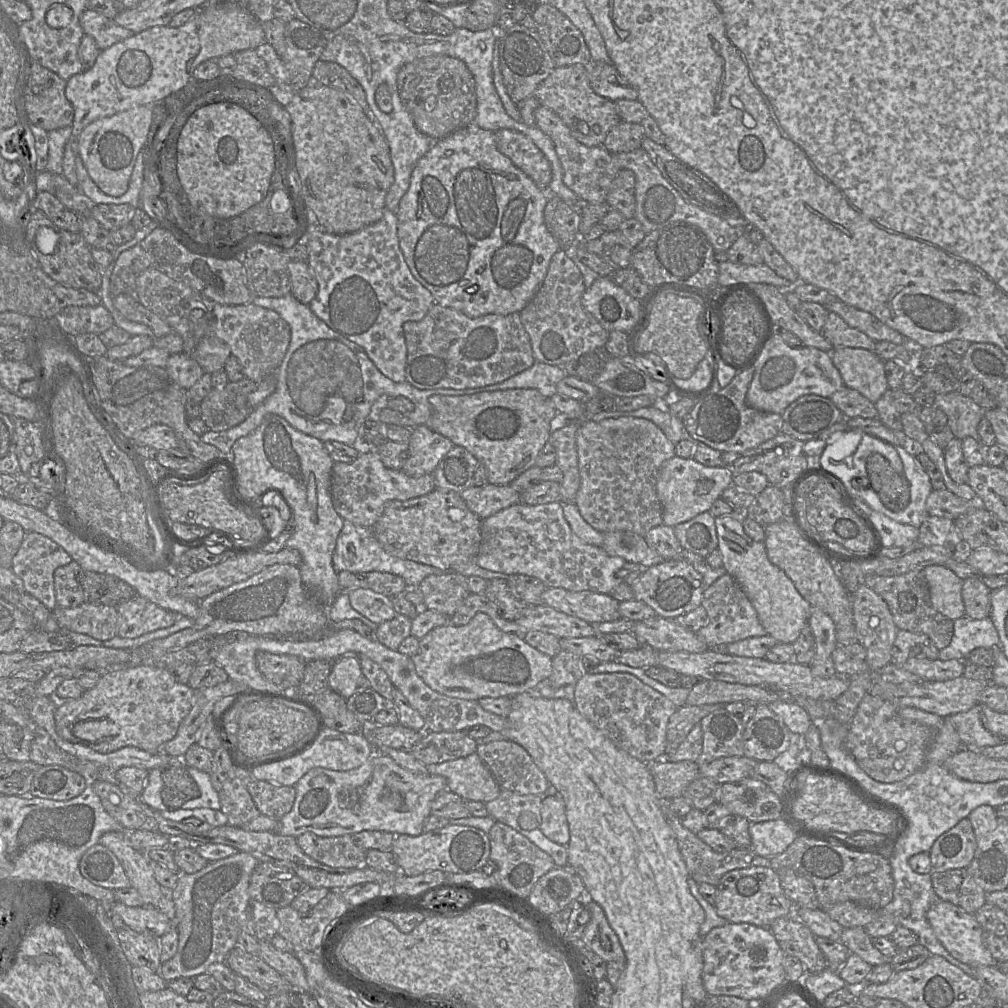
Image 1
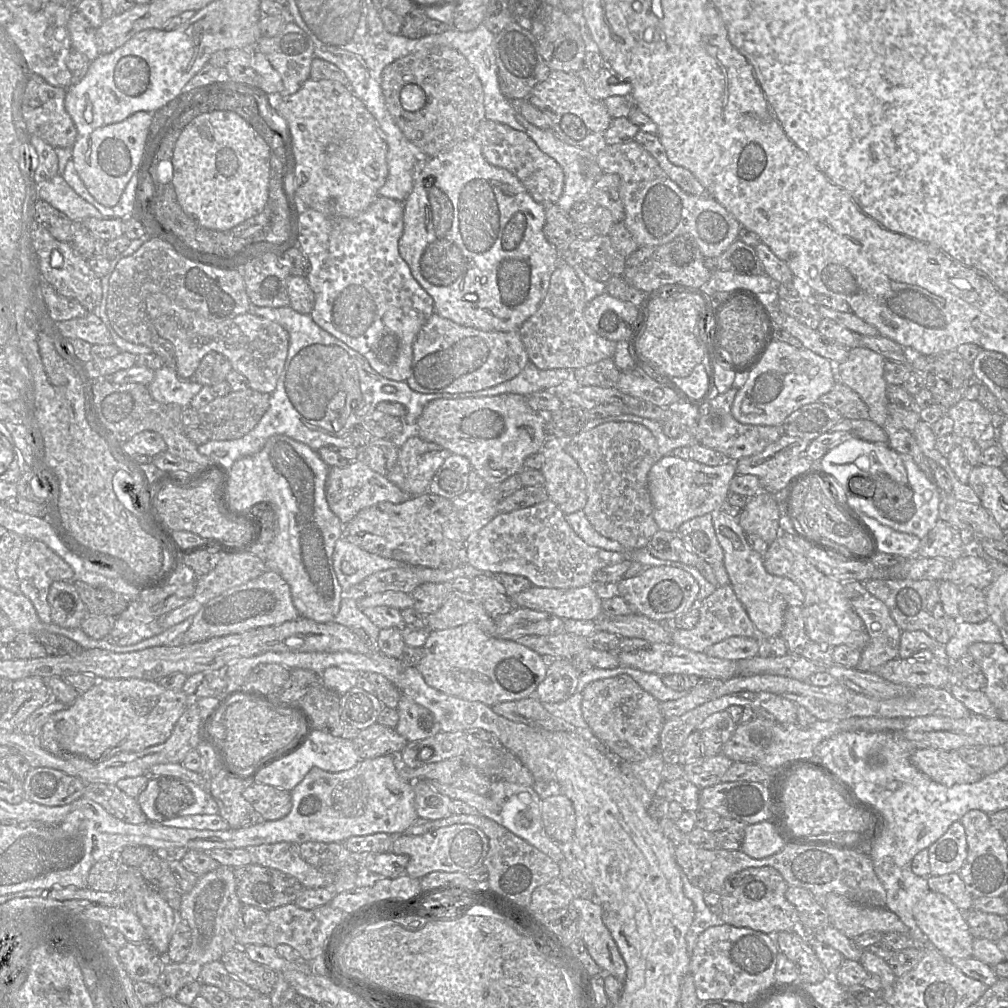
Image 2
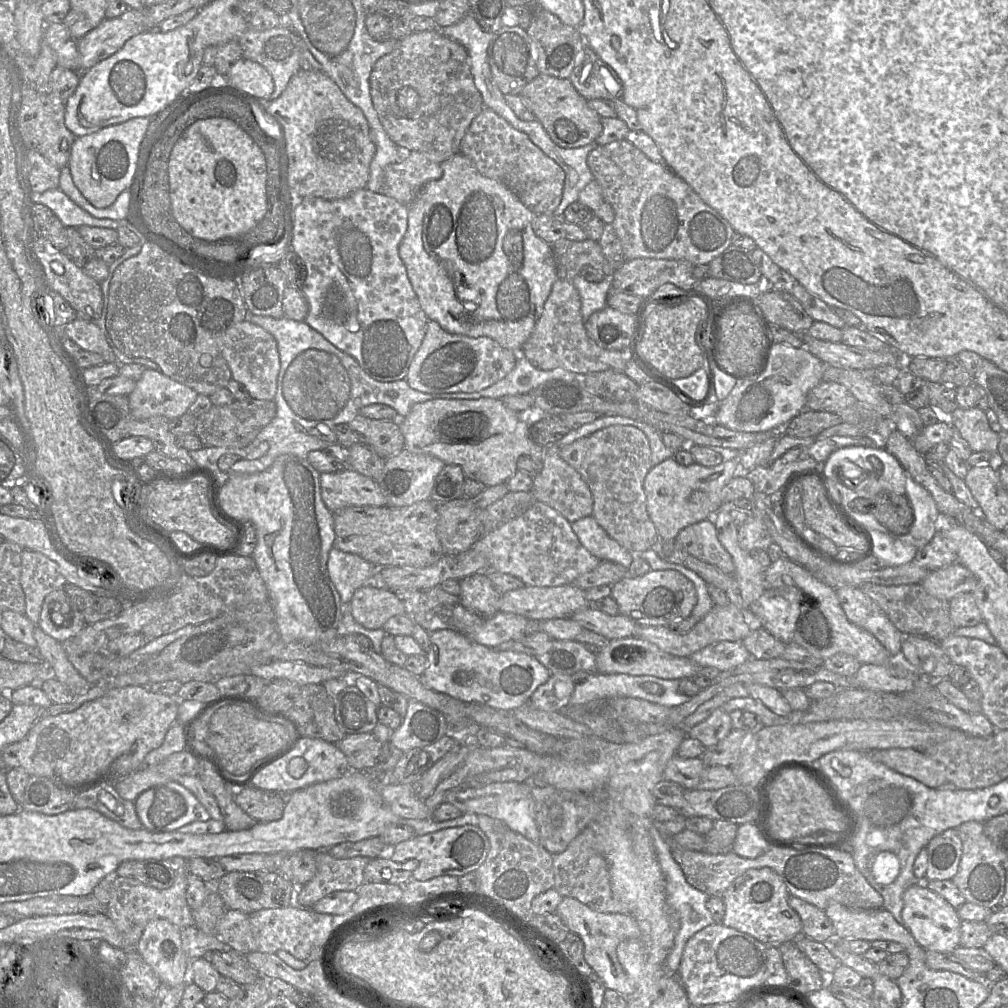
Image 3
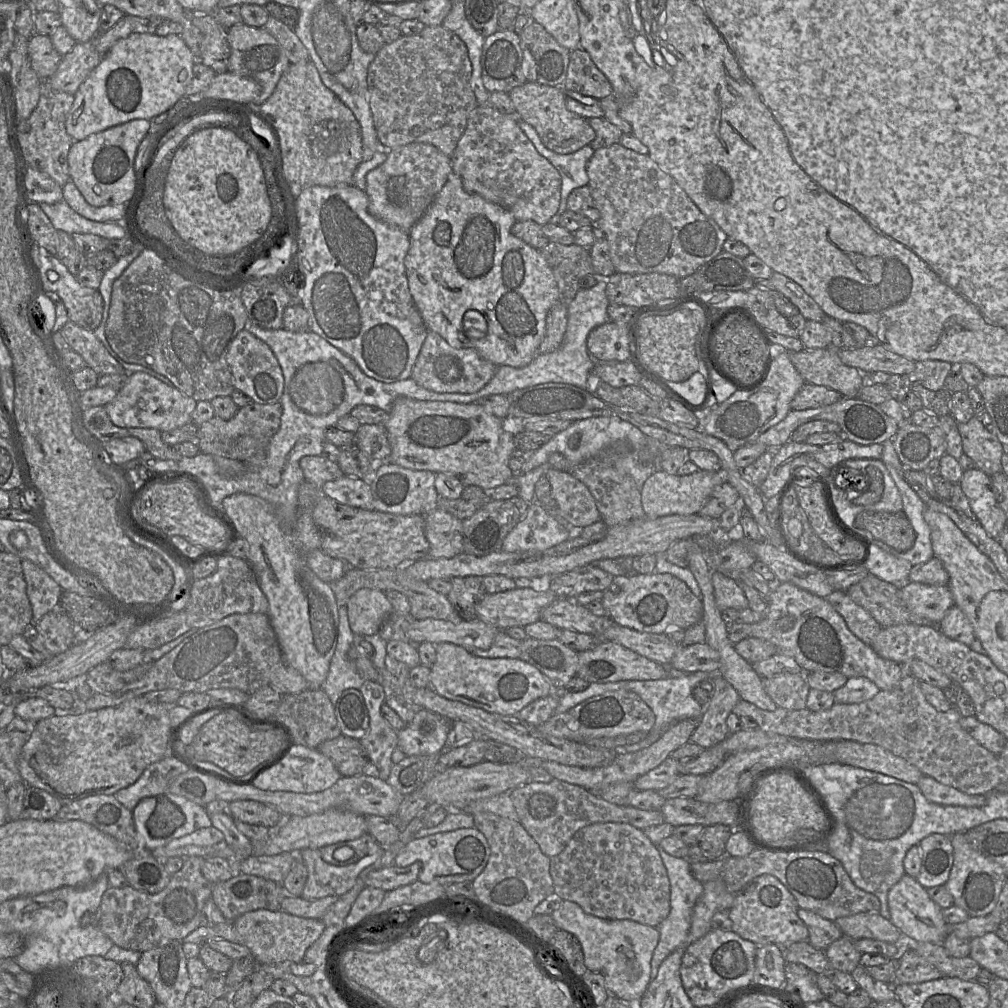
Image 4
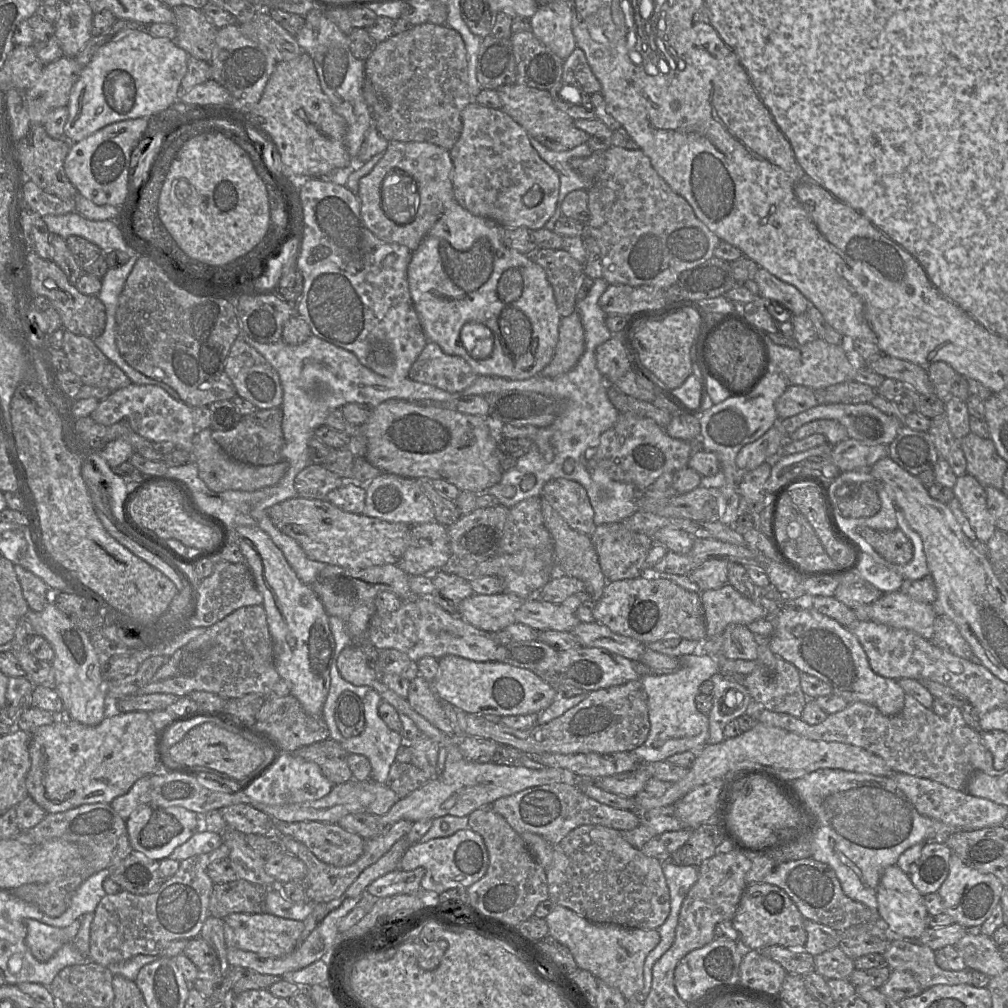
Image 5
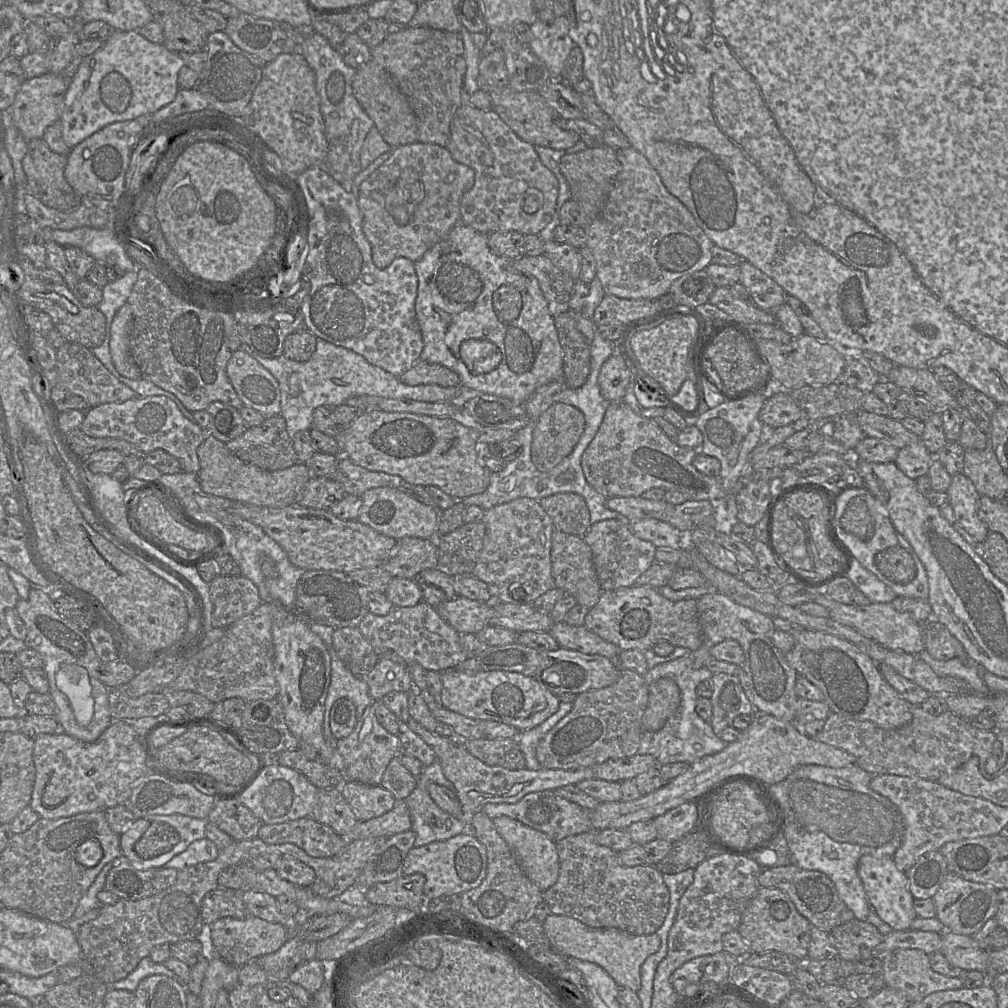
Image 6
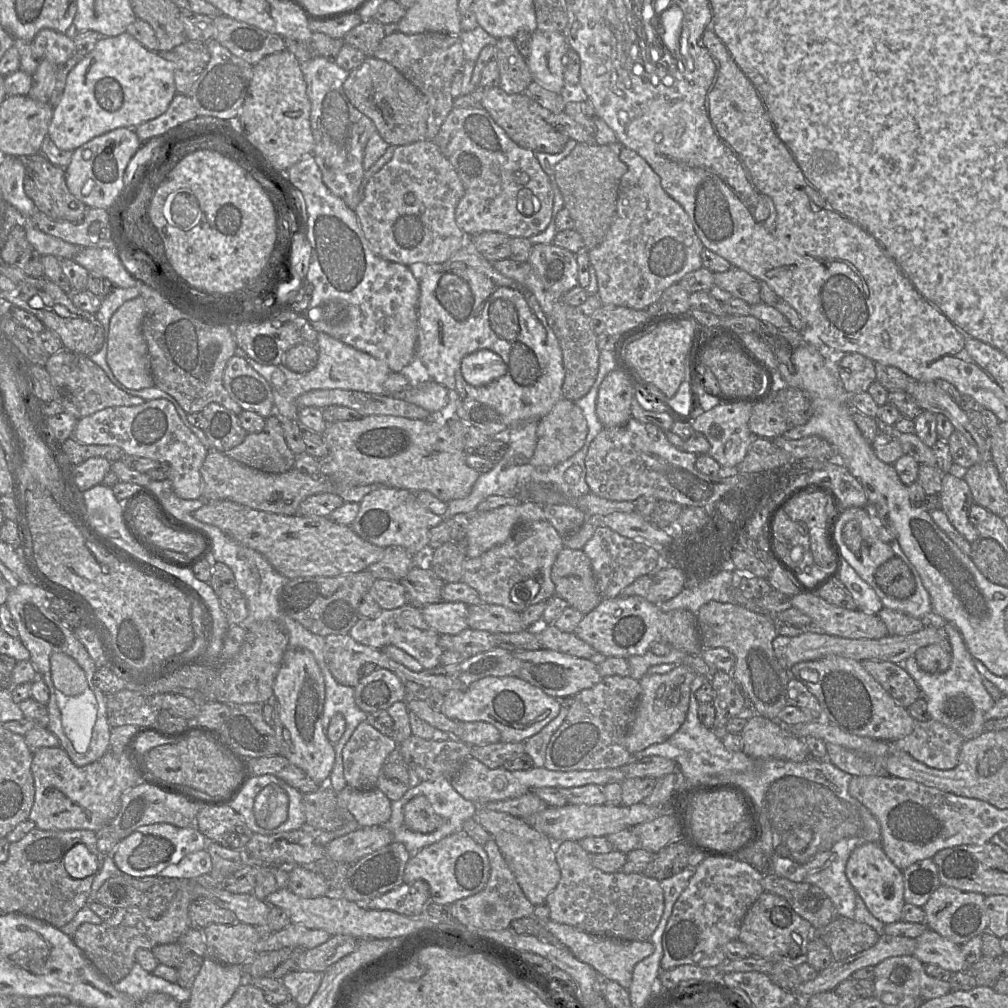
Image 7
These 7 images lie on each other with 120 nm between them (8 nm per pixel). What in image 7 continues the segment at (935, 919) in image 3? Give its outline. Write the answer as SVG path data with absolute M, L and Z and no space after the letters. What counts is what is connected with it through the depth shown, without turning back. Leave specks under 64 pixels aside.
M866 842L856 847L847 860L845 873L858 896L876 919L884 924L901 920L905 904L902 871L887 857L880 843Z

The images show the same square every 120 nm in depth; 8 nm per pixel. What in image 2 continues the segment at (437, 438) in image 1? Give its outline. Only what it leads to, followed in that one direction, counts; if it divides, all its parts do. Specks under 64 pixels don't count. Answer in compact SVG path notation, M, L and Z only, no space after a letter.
M415 432L399 447L395 467L387 479L412 497L428 492L432 479L451 452L421 439Z

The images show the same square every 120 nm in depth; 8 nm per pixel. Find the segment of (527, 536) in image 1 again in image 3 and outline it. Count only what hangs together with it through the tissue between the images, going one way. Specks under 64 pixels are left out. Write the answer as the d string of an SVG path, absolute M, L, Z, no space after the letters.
M537 501L519 517L479 538L471 548L486 557L491 571L517 577L527 586L556 587L572 584L579 576L593 570L601 563L601 560L580 543L570 522L550 506Z

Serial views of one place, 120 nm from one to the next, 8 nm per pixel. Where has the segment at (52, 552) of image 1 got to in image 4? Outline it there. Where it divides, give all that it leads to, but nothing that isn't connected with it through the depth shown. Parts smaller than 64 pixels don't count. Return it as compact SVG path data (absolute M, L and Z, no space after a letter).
M27 559L21 560L26 583L26 594L32 608L32 622L59 608L62 588L39 566Z

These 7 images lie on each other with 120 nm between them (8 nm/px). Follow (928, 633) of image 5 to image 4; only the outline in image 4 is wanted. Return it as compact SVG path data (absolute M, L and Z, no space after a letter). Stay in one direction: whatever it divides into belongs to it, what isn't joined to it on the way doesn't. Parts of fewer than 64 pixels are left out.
M907 581L900 589L910 609L929 619L934 625L938 625L947 610L954 605L948 585L934 586Z

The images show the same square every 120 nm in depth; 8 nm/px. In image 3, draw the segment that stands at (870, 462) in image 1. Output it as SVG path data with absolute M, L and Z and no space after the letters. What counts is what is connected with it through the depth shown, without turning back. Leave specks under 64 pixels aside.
M882 490L870 508L875 519L896 536L907 534L914 524L914 512L906 495Z

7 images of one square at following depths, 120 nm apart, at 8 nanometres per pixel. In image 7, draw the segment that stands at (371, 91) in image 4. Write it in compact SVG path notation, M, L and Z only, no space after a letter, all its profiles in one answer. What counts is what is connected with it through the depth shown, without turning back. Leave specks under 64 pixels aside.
M396 31L384 37L373 57L392 64L426 97L428 117L425 137L427 140L433 140L454 107L451 83L454 75L461 70L465 62L459 35L439 32L404 34Z

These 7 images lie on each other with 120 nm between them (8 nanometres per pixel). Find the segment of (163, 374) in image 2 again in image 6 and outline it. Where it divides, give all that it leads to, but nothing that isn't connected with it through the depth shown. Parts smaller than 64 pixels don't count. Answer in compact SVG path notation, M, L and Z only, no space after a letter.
M139 396L124 402L110 402L89 408L80 429L94 438L118 438L135 445L144 453L163 449L178 458L183 471L198 474L200 463L197 449L207 434L196 421L190 421L179 410L175 402L166 396Z

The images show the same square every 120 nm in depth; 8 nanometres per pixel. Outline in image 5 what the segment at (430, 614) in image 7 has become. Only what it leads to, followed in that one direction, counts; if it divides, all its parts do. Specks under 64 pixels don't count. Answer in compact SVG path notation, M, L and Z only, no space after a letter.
M514 593L473 594L459 605L457 615L473 627L488 633L503 631L515 623L515 612L524 600Z

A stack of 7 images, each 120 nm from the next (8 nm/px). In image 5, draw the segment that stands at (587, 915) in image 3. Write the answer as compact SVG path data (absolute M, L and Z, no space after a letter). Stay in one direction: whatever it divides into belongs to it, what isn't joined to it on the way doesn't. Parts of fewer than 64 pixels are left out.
M561 905L545 917L549 933L566 946L578 968L588 970L609 986L621 991L626 999L638 999L644 987L643 967L649 954L660 942L656 929L631 928L614 923L593 922Z

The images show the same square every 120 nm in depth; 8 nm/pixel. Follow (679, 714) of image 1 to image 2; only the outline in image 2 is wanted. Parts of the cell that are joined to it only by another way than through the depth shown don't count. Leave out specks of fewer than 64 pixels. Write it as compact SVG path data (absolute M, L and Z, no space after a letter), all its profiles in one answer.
M725 695L710 700L679 717L665 720L659 742L664 763L678 764L678 755L681 748L698 725L715 713L727 711L731 706L750 708L759 718L775 721L773 716L760 706L758 700L749 701L739 695Z

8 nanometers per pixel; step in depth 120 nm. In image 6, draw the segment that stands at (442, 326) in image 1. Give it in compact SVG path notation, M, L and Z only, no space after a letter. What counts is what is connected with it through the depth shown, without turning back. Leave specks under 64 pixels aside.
M419 360L410 369L399 376L399 380L407 385L435 384L452 387L460 384L459 376L440 364L432 364Z

